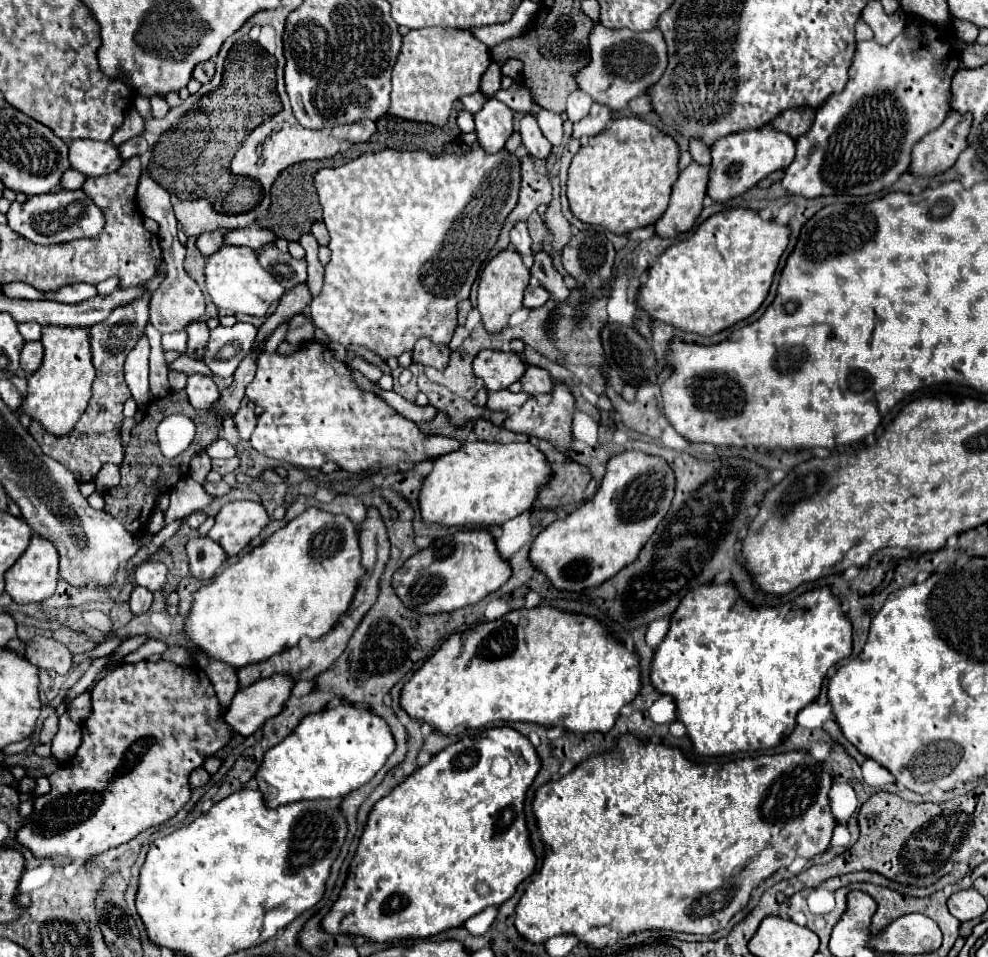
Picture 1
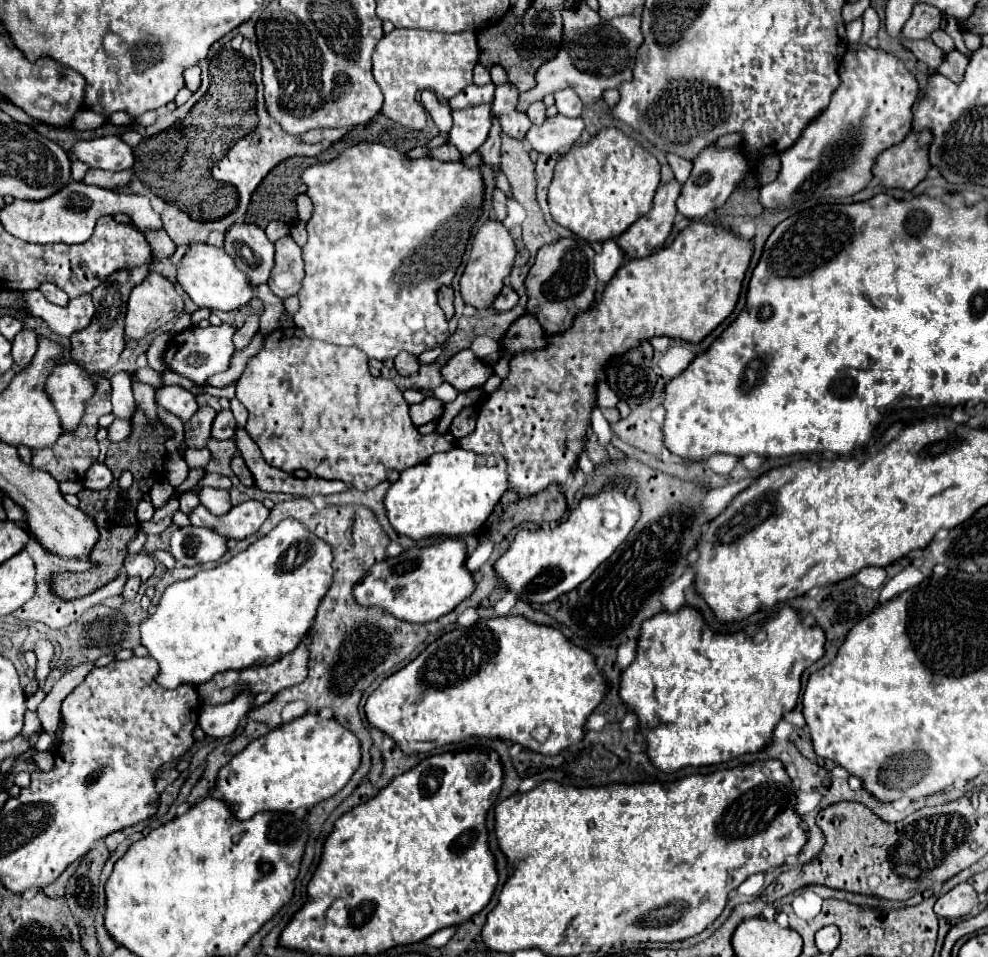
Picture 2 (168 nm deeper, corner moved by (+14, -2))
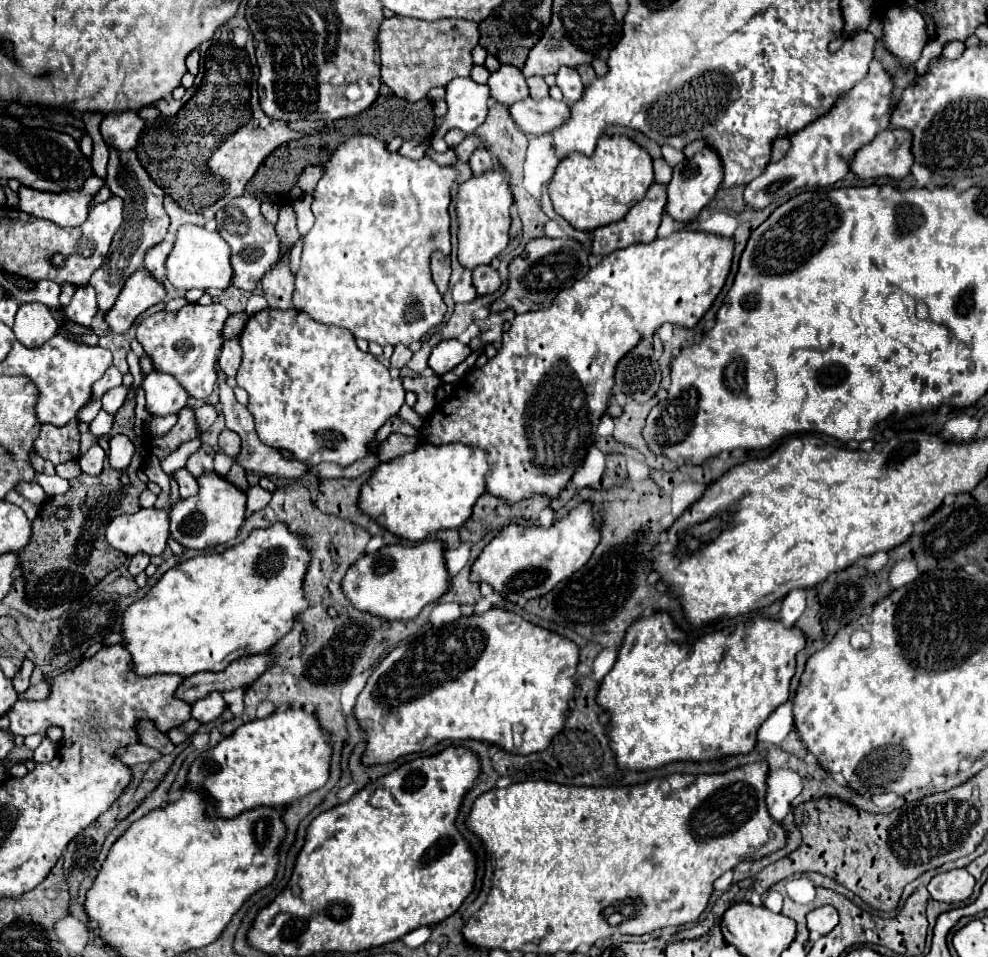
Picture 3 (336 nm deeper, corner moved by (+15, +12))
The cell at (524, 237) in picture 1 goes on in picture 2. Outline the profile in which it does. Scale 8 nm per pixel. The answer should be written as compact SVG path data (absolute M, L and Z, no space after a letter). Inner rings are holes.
M495 189L493 193L493 213L499 223L503 223L507 217L507 197L499 189Z

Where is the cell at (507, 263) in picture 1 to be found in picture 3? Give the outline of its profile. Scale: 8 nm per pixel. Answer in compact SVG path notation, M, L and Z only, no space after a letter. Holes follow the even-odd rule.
M492 169L474 175L458 187L456 215L458 215L458 259L464 267L488 265L508 247L510 205L514 203L510 189L510 175L504 169Z

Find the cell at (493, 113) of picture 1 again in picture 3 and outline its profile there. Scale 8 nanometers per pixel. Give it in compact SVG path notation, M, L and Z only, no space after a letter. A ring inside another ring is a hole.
M456 77L450 81L444 95L448 113L442 119L436 119L436 133L444 137L448 129L458 127L470 135L486 119L488 95L488 87L474 83L470 77Z

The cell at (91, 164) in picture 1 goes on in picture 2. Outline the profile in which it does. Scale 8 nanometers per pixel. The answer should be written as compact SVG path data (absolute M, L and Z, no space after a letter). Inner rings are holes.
M119 135L79 141L69 149L69 157L87 163L91 169L123 171L133 167L133 151L119 139Z

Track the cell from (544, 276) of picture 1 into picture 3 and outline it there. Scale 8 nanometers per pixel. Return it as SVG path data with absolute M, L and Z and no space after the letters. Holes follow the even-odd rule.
M506 309L506 311L502 311L502 313L490 313L486 319L478 319L476 325L480 327L482 333L480 333L478 337L474 337L474 339L468 343L468 347L470 347L472 351L482 351L484 345L488 345L488 343L498 343L500 337L502 337L502 323L504 323L504 321L512 321L514 315L516 315L516 313L512 313L512 309Z

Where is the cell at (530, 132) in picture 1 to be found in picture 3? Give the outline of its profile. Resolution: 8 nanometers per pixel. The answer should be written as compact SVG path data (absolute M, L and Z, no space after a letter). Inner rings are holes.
M500 65L498 71L490 73L486 85L490 87L490 95L506 107L512 105L512 101L528 97L526 77L514 65Z

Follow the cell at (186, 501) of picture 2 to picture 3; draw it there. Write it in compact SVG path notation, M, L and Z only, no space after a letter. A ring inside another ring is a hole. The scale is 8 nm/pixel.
M202 443L200 449L194 455L190 455L186 469L194 473L194 477L198 477L204 471L212 471L212 459L214 459L214 451L206 443Z

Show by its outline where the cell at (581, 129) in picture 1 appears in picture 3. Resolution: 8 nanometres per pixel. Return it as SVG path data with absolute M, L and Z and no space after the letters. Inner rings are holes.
M526 97L512 103L508 111L514 123L524 133L532 135L546 135L568 119L568 105L564 101L554 101L552 97L544 97L540 101Z

